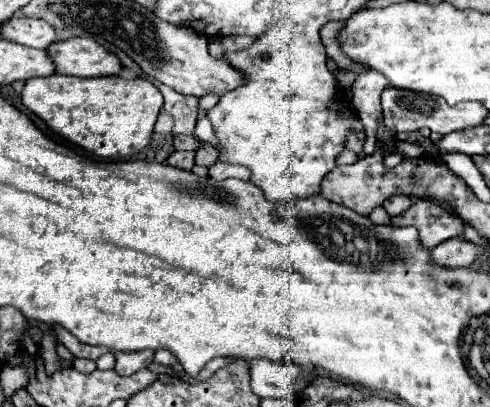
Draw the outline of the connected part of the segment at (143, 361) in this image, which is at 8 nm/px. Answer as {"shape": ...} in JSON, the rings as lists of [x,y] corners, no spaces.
{"shape":[[[140,350],[140,352],[116,352],[116,366],[114,370],[120,376],[132,376],[134,372],[146,368],[152,358],[154,358],[154,350]]]}

